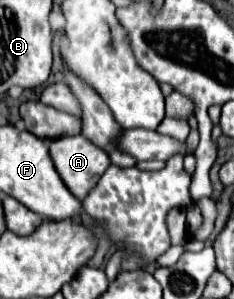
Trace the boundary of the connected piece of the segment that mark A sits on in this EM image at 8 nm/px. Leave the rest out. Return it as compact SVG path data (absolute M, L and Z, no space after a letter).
M82 134L52 140L50 156L68 190L80 200L88 196L104 170L108 170L108 164L112 164L108 152L88 142Z

